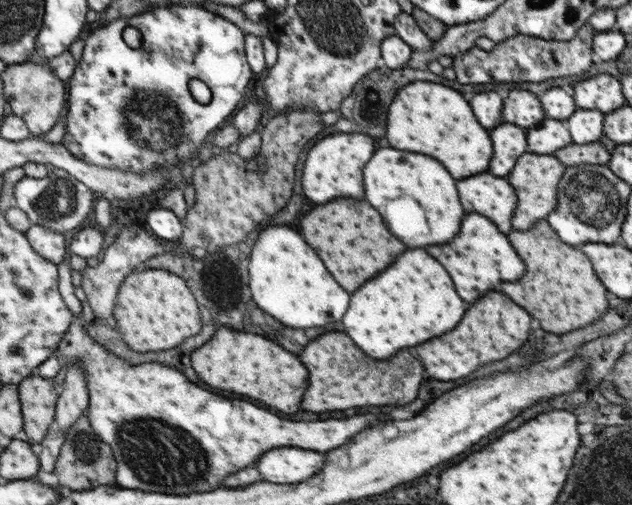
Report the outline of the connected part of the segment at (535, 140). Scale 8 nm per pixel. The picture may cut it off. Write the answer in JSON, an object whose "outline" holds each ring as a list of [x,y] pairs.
{"outline":[[[550,118],[542,120],[536,128],[530,128],[526,138],[528,138],[530,150],[538,152],[538,154],[552,154],[572,142],[566,126],[562,126],[562,122],[558,122],[558,120],[550,120]]]}

